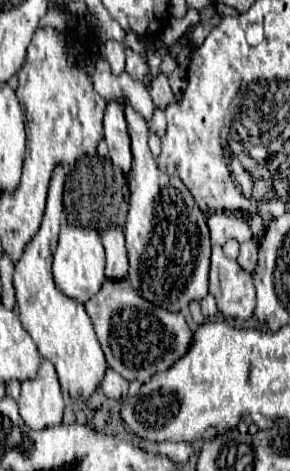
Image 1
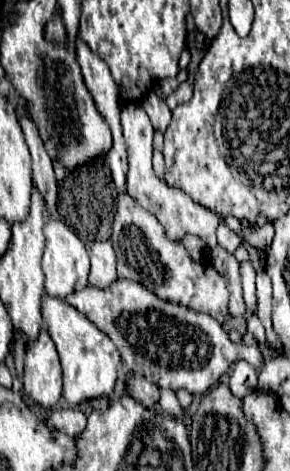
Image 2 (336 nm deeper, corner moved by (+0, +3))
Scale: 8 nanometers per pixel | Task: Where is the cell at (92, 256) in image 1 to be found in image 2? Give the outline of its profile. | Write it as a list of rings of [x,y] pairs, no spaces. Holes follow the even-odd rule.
[[[49,218],[45,222],[45,252],[43,252],[43,272],[45,272],[45,292],[55,298],[67,298],[75,290],[83,290],[87,286],[89,276],[89,254],[85,244],[67,228],[61,220]]]

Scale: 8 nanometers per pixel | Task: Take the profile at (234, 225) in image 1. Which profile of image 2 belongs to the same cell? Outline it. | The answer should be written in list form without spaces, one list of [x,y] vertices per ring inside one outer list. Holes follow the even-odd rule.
[[[219,224],[219,228],[217,228],[217,240],[219,240],[219,246],[223,246],[223,248],[229,250],[229,252],[235,252],[235,248],[245,242],[245,238],[243,238],[241,234],[233,232],[233,230],[231,230],[229,226],[225,226],[225,224]]]

